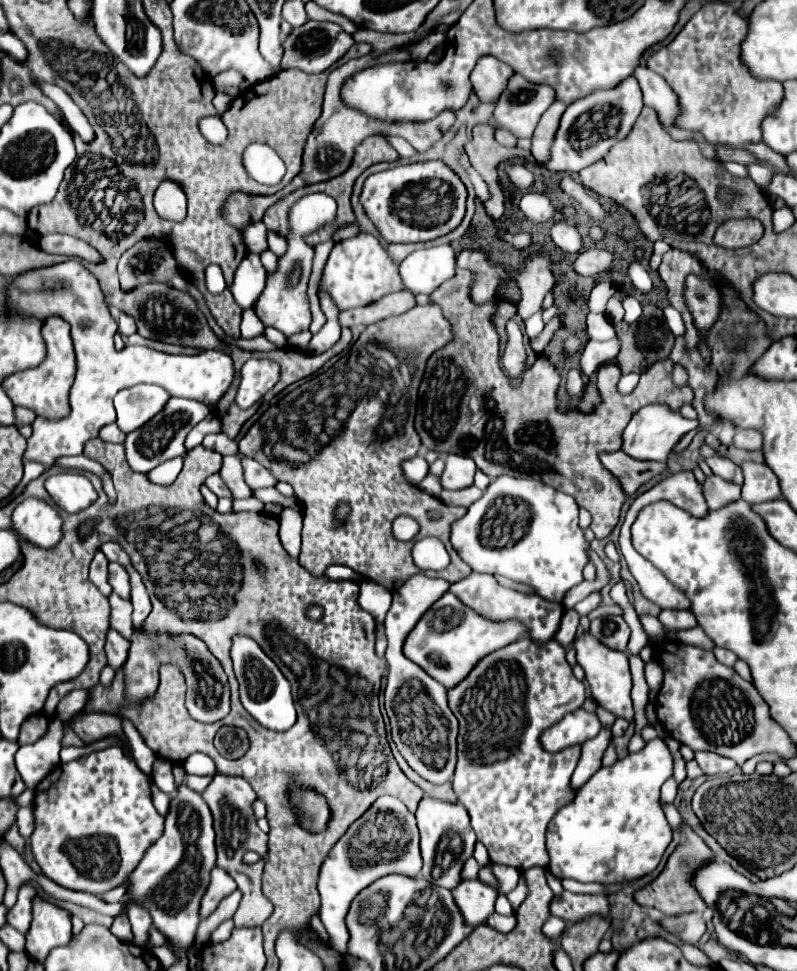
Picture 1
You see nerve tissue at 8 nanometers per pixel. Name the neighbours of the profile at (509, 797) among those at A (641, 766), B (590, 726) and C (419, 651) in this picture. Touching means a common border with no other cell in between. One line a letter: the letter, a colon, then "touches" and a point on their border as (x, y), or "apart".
A: touches (547, 825)
B: touches (552, 726)
C: touches (484, 656)

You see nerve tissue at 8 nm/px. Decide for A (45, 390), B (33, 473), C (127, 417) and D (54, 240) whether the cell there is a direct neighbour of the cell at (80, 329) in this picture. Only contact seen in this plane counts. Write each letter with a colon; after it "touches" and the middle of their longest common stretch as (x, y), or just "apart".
A: touches (74, 372)
B: touches (37, 462)
C: touches (133, 386)
D: touches (78, 259)

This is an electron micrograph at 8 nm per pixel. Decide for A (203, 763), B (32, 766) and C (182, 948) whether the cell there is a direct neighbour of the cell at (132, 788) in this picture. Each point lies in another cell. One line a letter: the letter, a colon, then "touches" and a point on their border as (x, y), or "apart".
A: apart
B: touches (46, 774)
C: touches (147, 849)

